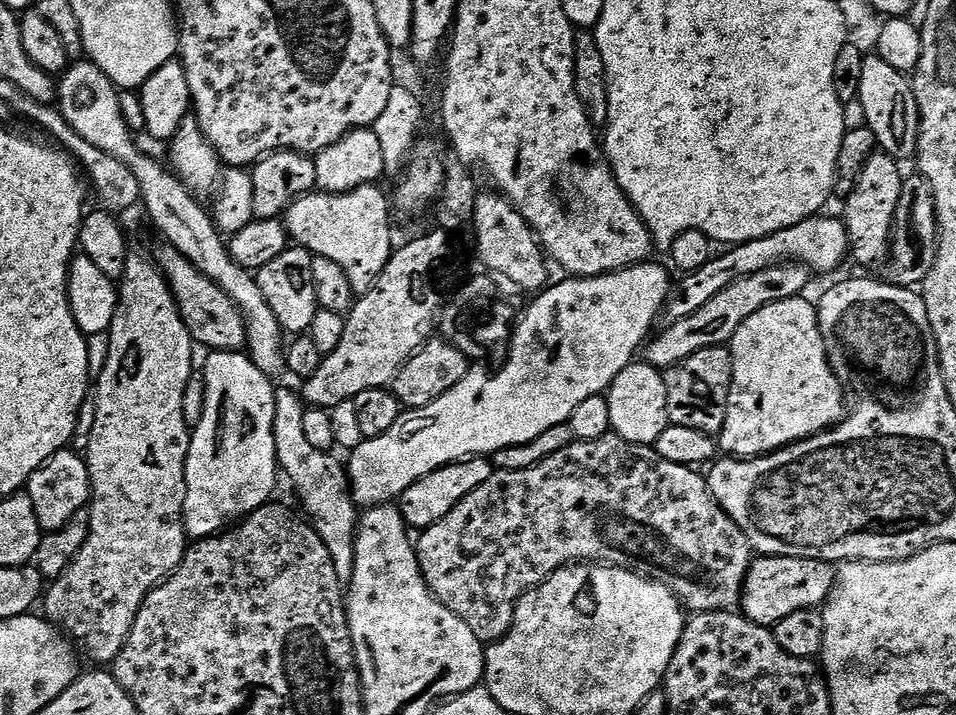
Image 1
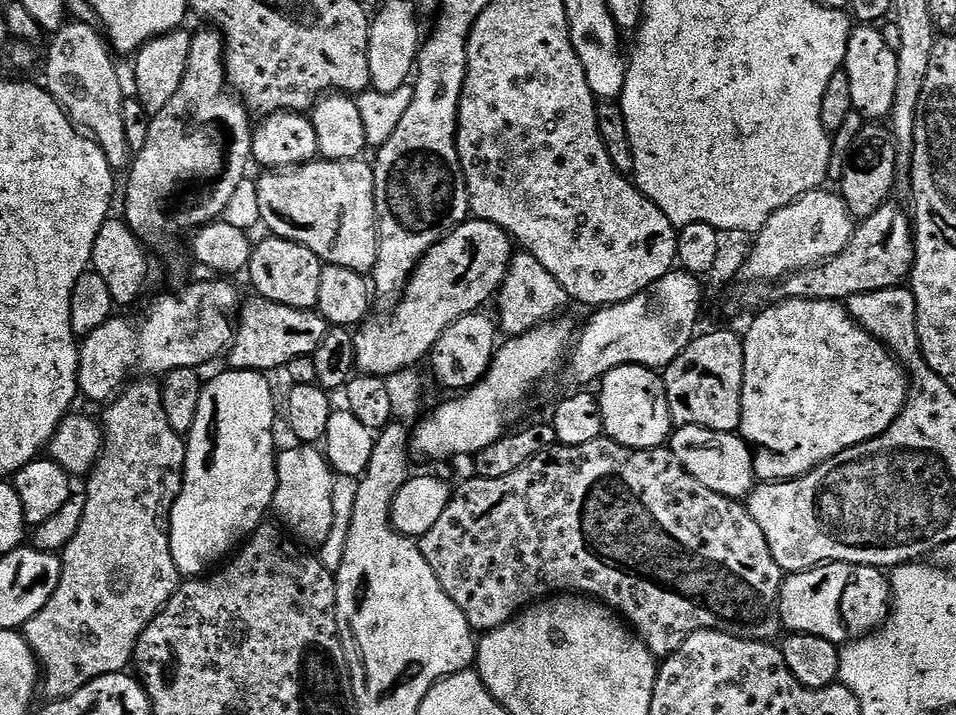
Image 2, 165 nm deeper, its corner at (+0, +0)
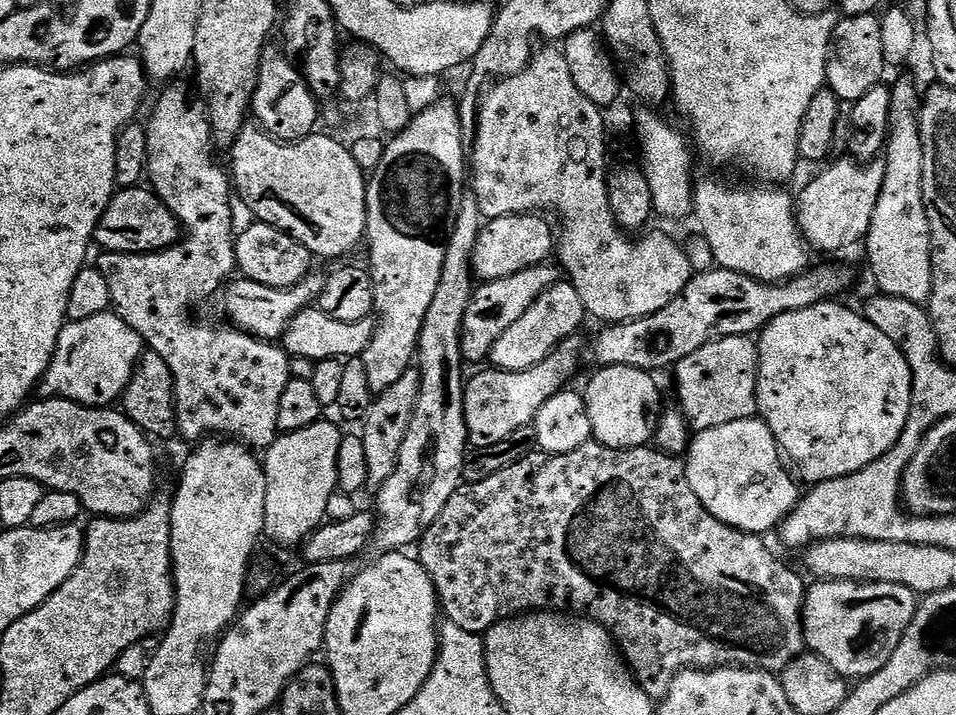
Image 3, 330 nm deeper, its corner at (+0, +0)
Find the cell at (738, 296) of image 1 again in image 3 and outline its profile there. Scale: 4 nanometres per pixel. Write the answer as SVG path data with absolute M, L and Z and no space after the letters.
M840 158L832 163L801 190L800 196L798 192L796 200L800 231L804 233L809 249L816 251L817 248L820 252L840 252L859 240L861 243L867 237L870 218L874 218L874 206L878 206L878 194L884 177L884 165L880 162Z

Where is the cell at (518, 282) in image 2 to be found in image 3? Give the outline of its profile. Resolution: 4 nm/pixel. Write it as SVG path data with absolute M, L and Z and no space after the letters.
M561 282L550 286L535 302L494 342L494 350L490 357L490 364L493 369L502 371L530 370L530 366L538 366L548 355L556 351L565 340L571 340L577 335L576 331L586 321L586 313L582 306L582 298L578 298L578 290L567 282Z

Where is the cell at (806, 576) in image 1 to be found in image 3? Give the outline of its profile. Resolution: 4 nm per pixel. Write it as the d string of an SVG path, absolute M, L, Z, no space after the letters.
M820 580L807 589L804 594L804 642L809 652L815 652L838 674L845 678L863 678L873 676L886 662L890 662L890 654L902 642L906 630L916 613L918 597L906 586L878 582L862 584L859 580Z

